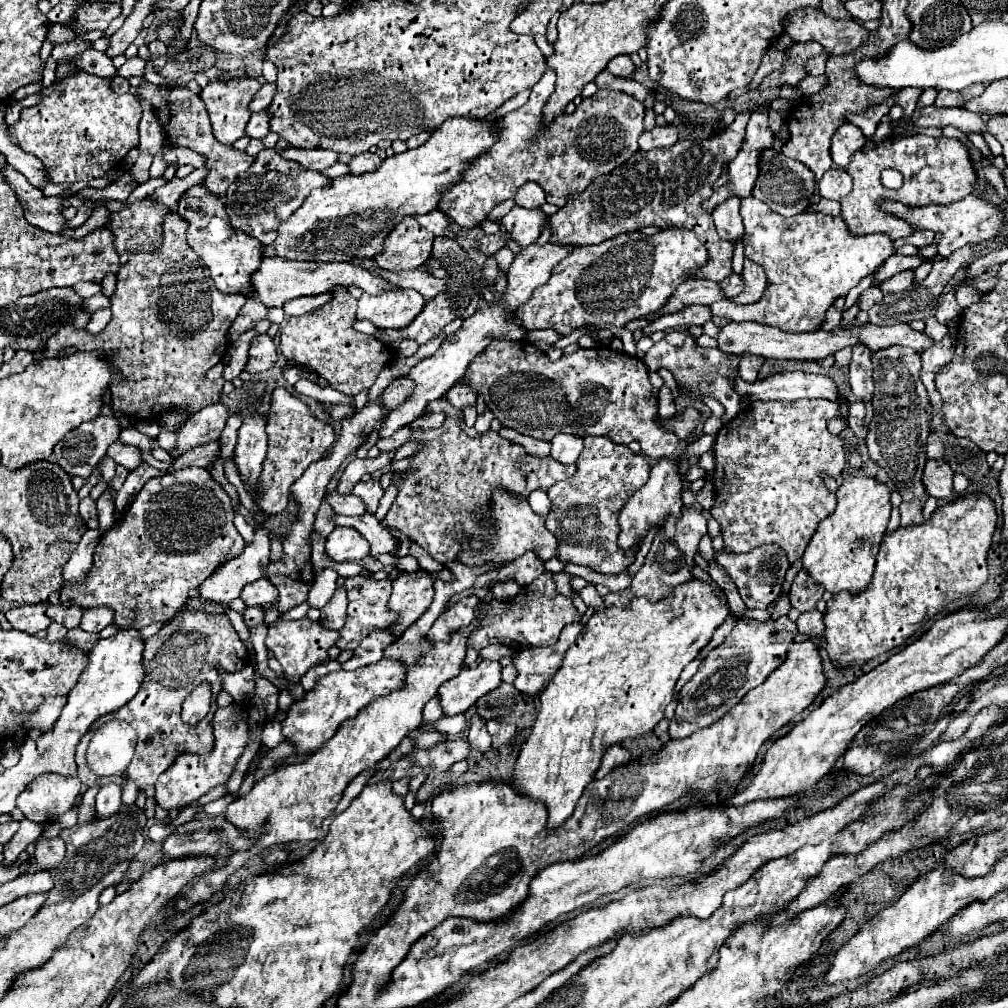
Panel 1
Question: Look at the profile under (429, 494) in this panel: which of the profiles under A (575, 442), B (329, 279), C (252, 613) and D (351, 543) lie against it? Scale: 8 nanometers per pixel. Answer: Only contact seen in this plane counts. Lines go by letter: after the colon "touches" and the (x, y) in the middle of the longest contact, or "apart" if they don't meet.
A: touches (561, 462)
B: apart
C: apart
D: apart

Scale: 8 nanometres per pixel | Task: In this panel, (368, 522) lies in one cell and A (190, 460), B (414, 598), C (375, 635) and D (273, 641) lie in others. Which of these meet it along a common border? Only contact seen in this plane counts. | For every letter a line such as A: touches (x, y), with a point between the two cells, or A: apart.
A: apart
B: apart
C: apart
D: apart

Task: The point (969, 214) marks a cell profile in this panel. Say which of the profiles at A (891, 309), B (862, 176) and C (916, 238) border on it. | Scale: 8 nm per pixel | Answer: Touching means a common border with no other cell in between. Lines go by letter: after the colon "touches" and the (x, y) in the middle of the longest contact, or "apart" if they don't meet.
A: touches (966, 244)
B: touches (913, 206)
C: touches (926, 229)

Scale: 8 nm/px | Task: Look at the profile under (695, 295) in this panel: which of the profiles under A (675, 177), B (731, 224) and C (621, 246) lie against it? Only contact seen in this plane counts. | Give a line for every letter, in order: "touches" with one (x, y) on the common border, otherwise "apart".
A: touches (708, 279)
B: apart
C: touches (675, 290)

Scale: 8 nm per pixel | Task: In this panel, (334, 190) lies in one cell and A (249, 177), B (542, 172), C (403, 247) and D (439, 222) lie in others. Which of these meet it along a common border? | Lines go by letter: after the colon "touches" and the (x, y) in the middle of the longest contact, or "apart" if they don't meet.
A: touches (296, 210)
B: touches (472, 164)
C: touches (389, 232)
D: touches (426, 212)

